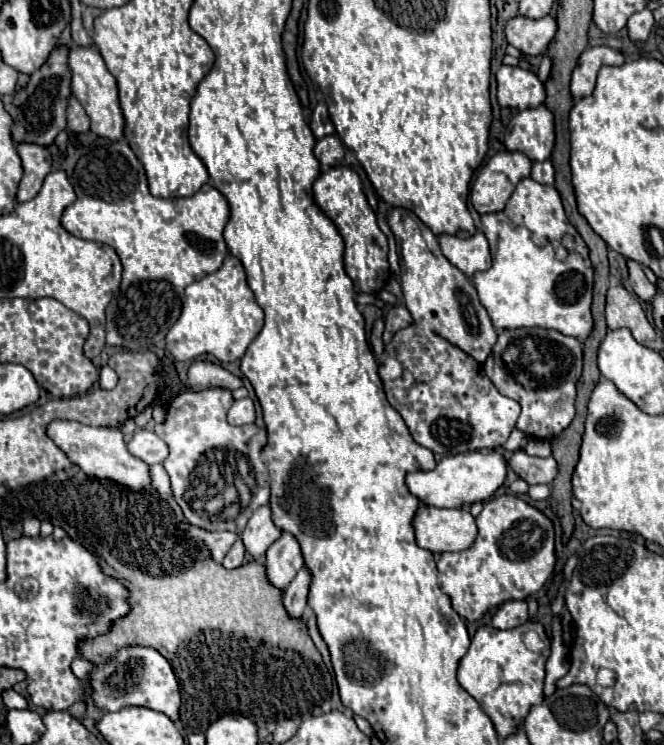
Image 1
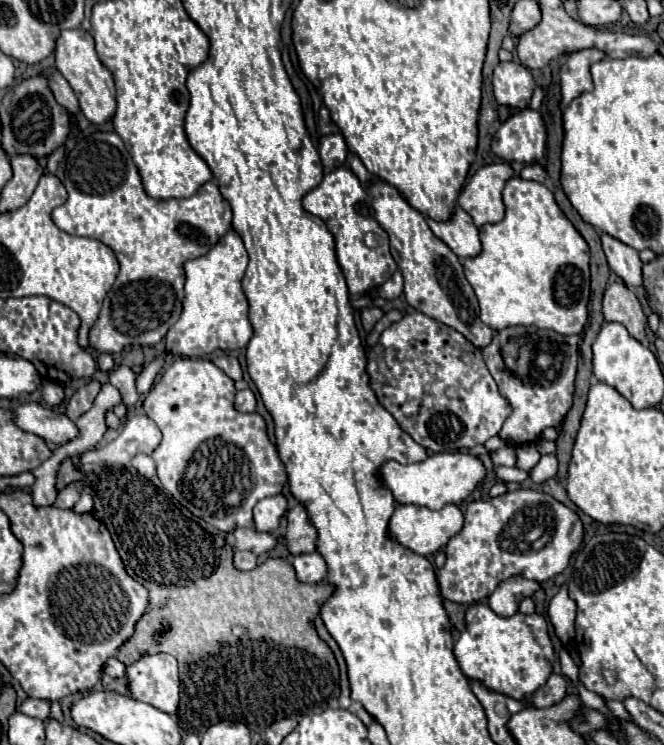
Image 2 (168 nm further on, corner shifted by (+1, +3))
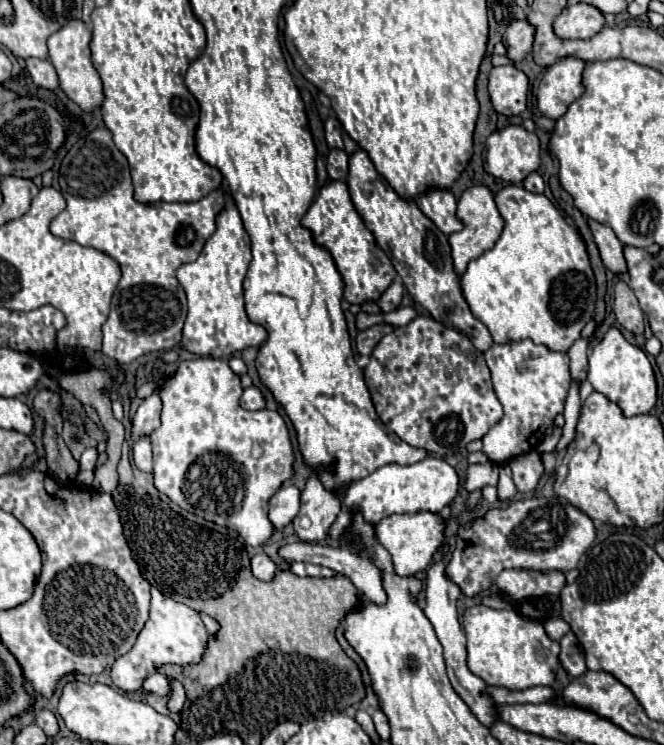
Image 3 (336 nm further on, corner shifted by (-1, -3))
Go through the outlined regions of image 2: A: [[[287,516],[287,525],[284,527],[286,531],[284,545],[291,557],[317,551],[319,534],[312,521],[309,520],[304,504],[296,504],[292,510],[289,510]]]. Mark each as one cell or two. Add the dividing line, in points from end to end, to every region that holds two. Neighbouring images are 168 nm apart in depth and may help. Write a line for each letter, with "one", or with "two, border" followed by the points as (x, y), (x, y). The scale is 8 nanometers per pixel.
A: one

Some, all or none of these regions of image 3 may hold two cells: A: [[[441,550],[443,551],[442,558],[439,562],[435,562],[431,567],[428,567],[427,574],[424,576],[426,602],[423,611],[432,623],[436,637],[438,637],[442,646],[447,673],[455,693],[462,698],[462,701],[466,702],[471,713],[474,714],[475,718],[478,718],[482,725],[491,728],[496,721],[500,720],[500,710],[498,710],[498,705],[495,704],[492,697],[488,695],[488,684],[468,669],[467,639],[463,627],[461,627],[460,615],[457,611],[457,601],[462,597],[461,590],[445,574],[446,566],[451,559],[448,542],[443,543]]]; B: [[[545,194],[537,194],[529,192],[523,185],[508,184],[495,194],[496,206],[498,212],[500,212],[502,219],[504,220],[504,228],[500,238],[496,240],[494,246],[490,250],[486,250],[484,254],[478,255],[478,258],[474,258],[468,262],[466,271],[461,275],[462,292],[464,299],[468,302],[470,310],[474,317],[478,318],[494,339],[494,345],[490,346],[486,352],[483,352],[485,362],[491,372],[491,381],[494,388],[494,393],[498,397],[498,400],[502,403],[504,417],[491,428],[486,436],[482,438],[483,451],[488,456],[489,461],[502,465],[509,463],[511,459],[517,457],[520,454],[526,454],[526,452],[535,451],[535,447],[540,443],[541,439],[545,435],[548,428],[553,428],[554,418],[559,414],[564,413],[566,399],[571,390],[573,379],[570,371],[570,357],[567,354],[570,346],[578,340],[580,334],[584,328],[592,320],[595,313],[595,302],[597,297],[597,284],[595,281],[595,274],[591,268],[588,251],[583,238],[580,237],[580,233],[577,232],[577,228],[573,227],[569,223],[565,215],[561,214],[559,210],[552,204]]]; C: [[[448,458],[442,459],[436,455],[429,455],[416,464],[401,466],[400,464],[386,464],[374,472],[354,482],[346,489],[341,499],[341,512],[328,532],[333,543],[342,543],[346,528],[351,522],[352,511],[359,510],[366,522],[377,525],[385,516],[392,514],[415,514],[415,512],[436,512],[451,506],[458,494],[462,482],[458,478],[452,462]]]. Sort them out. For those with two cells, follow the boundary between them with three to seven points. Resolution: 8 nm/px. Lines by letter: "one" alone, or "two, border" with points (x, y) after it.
A: one
B: two, border (495, 343), (529, 338), (535, 342), (548, 345), (554, 350), (566, 352)
C: one

